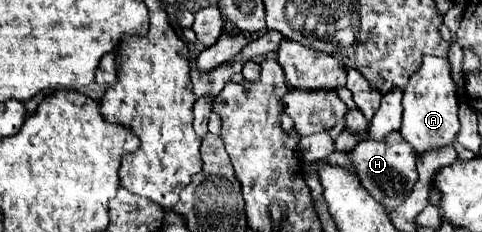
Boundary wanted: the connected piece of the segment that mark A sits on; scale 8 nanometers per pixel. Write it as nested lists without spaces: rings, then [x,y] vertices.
[[[426,55],[422,59],[422,67],[412,75],[410,83],[404,89],[402,107],[404,115],[402,115],[400,133],[402,139],[414,147],[418,159],[422,159],[422,155],[428,151],[438,151],[454,145],[454,141],[458,139],[460,121],[458,121],[458,99],[450,77],[448,59],[432,55]]]

